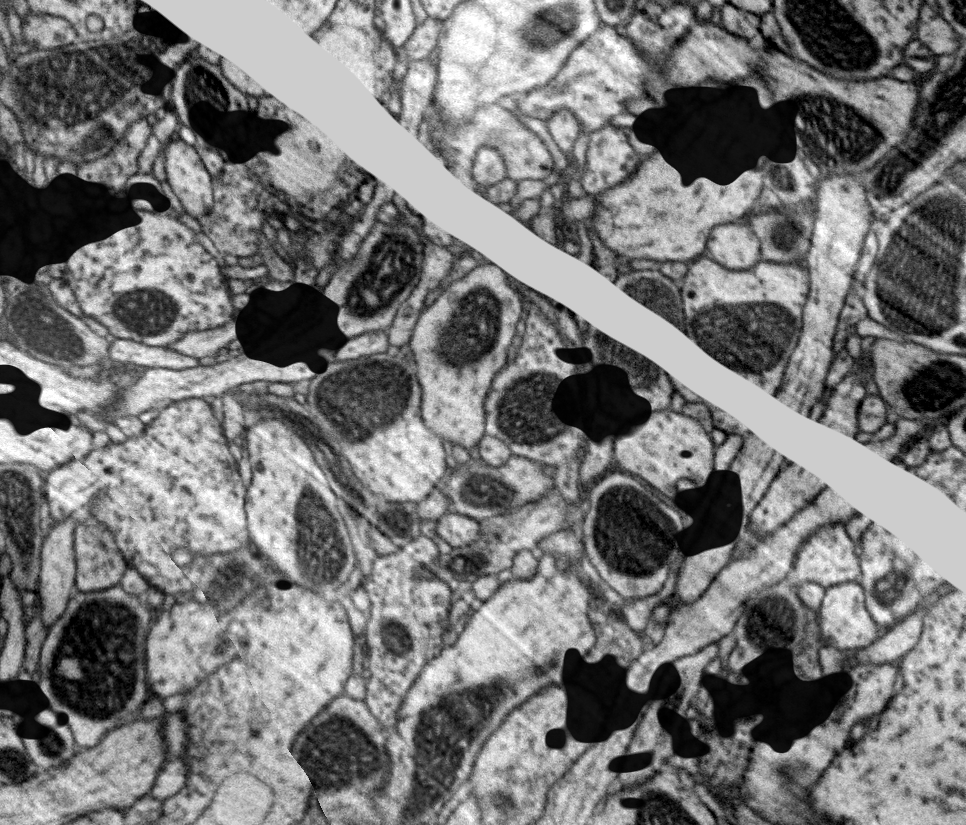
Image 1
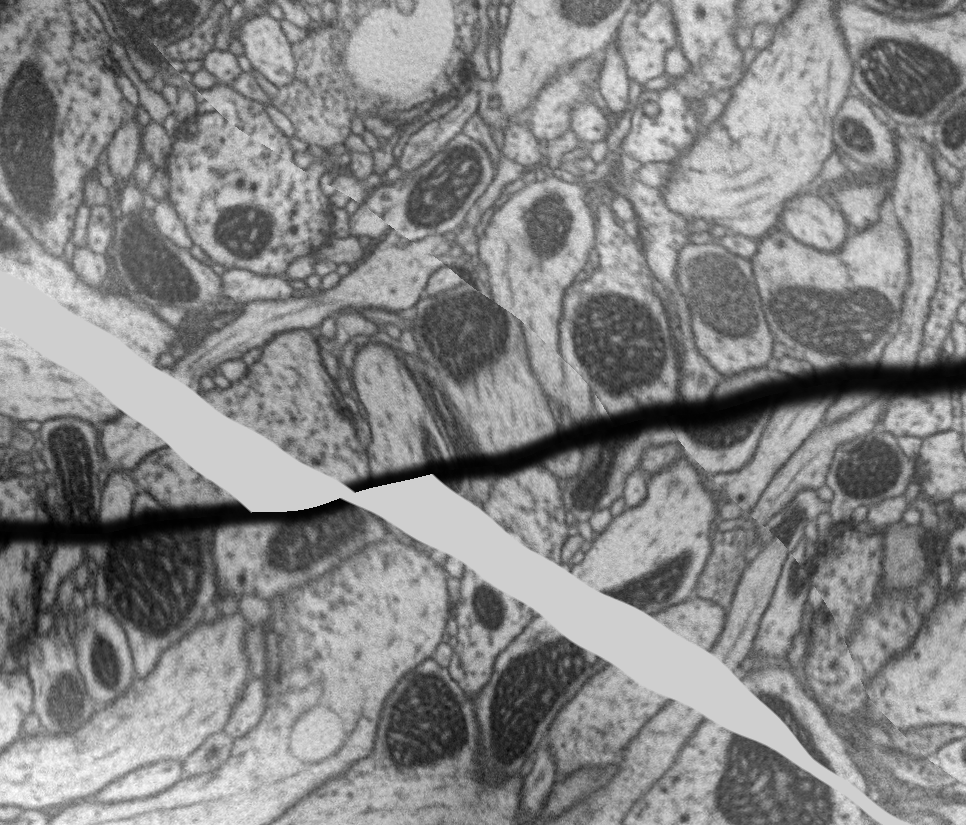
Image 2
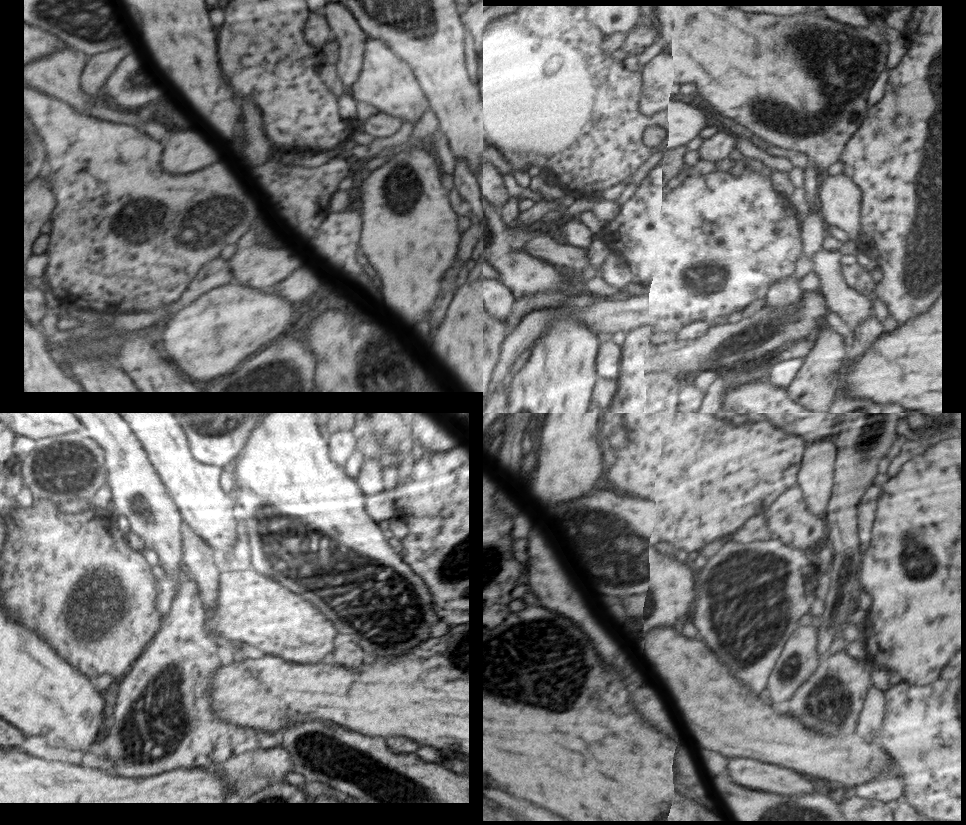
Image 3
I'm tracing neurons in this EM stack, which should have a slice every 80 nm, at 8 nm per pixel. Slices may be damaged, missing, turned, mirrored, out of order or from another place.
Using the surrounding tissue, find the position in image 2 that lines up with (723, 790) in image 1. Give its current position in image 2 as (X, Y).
(839, 704)

